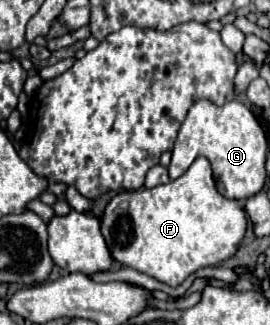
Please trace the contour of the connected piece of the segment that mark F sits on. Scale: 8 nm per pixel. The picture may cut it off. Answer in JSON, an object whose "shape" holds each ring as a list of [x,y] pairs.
{"shape":[[[199,156],[183,176],[169,184],[125,190],[111,198],[101,218],[101,232],[119,264],[179,286],[199,268],[235,256],[247,232],[247,214],[237,202],[219,194],[209,160]]]}

